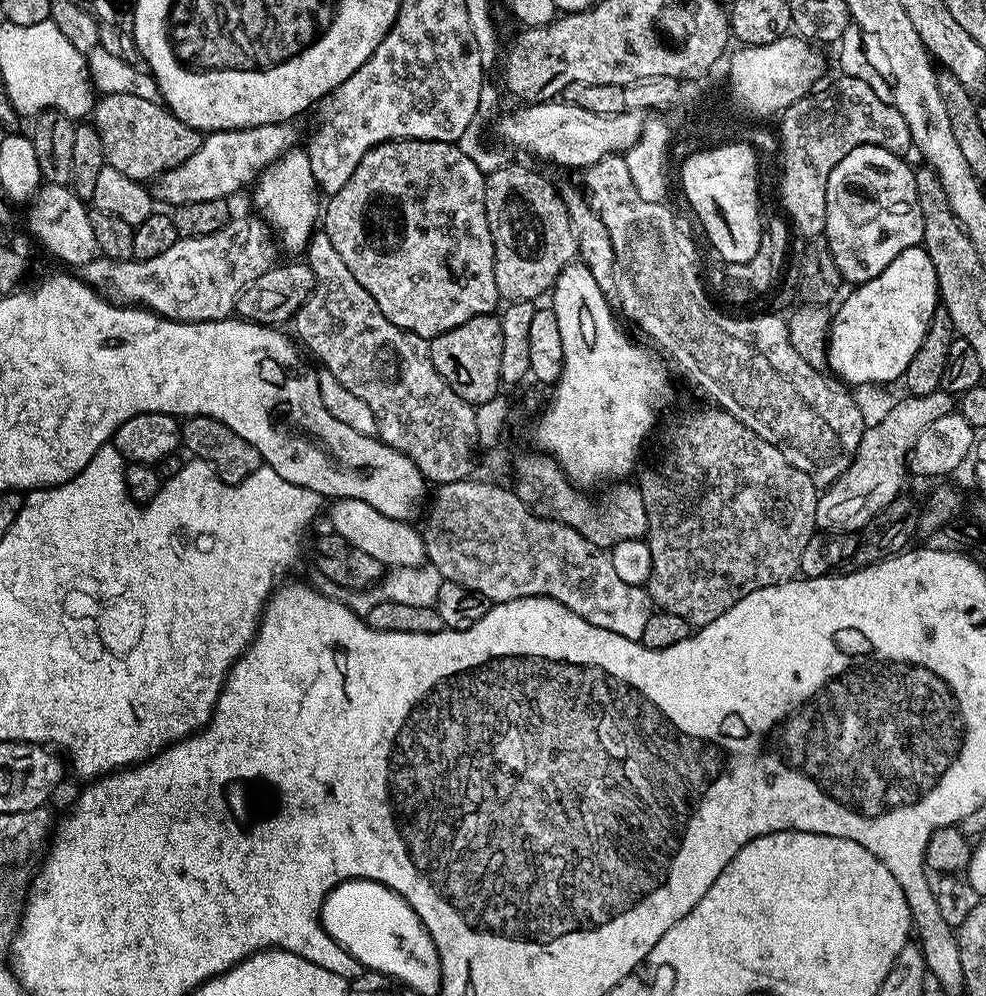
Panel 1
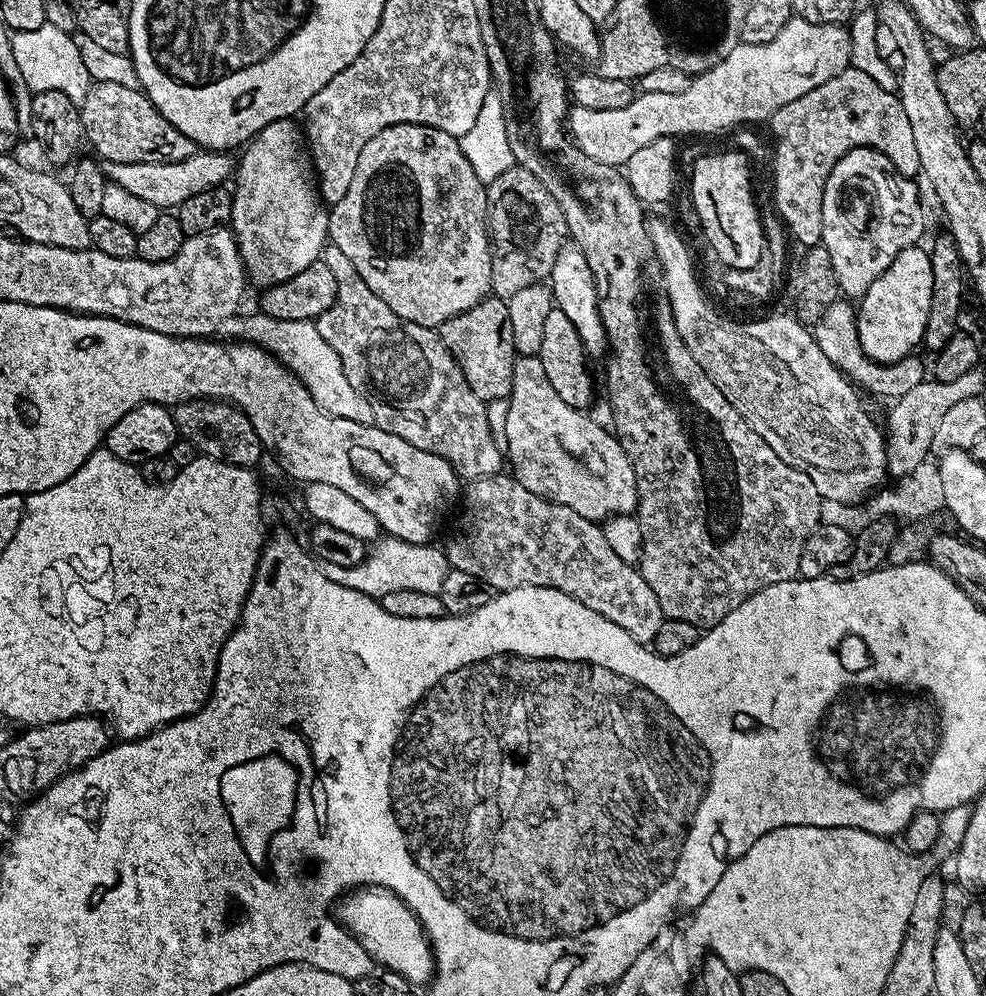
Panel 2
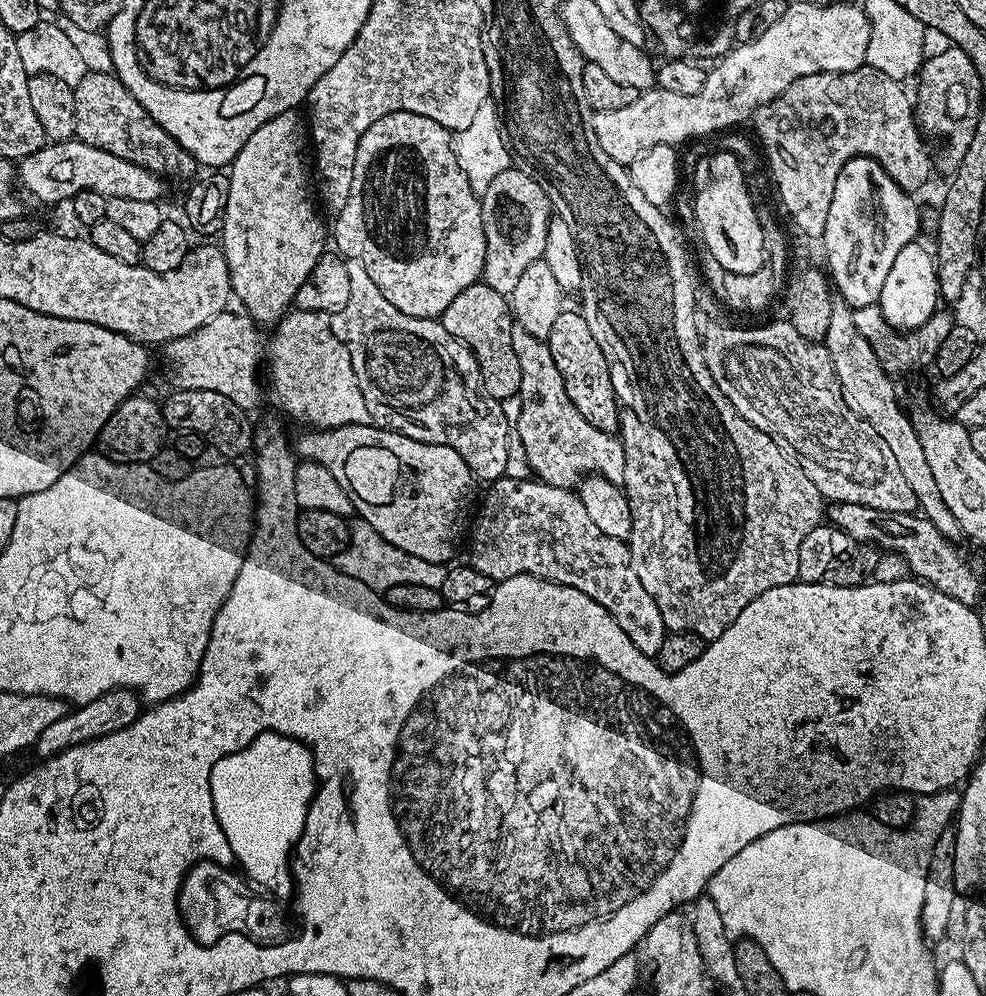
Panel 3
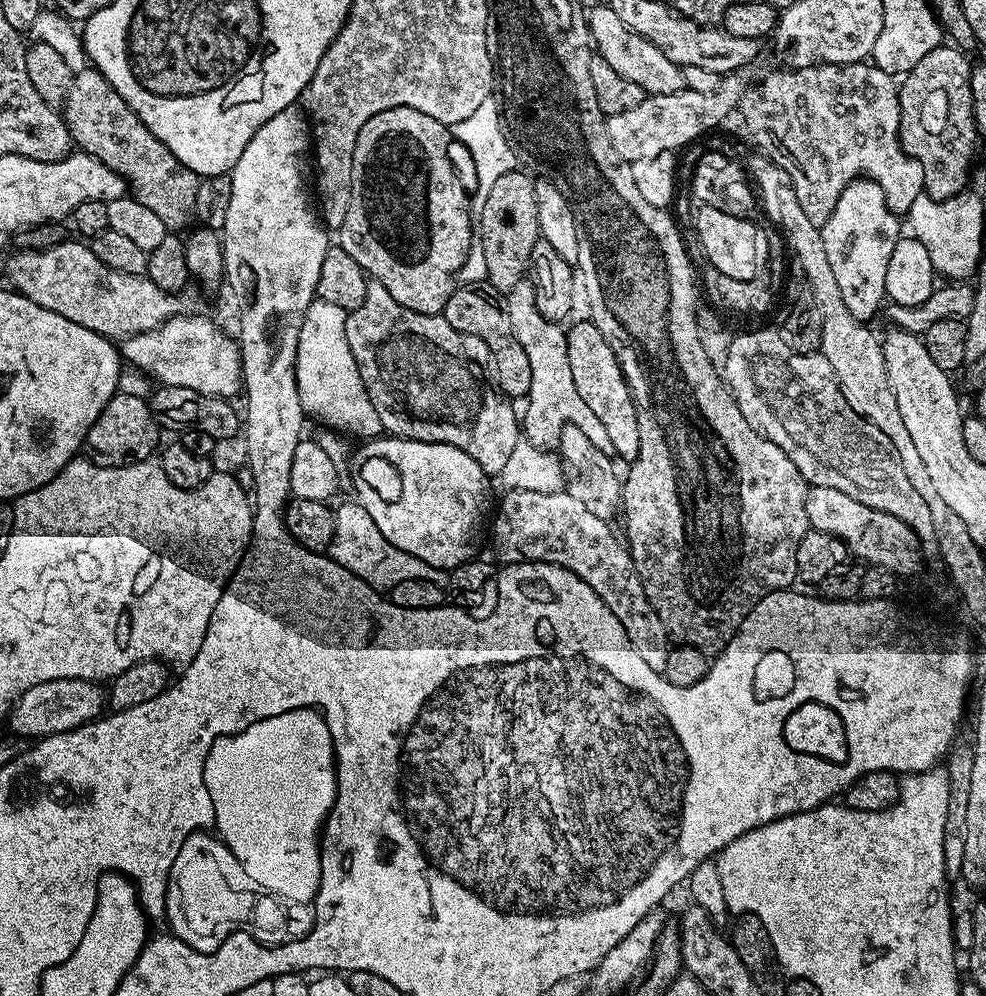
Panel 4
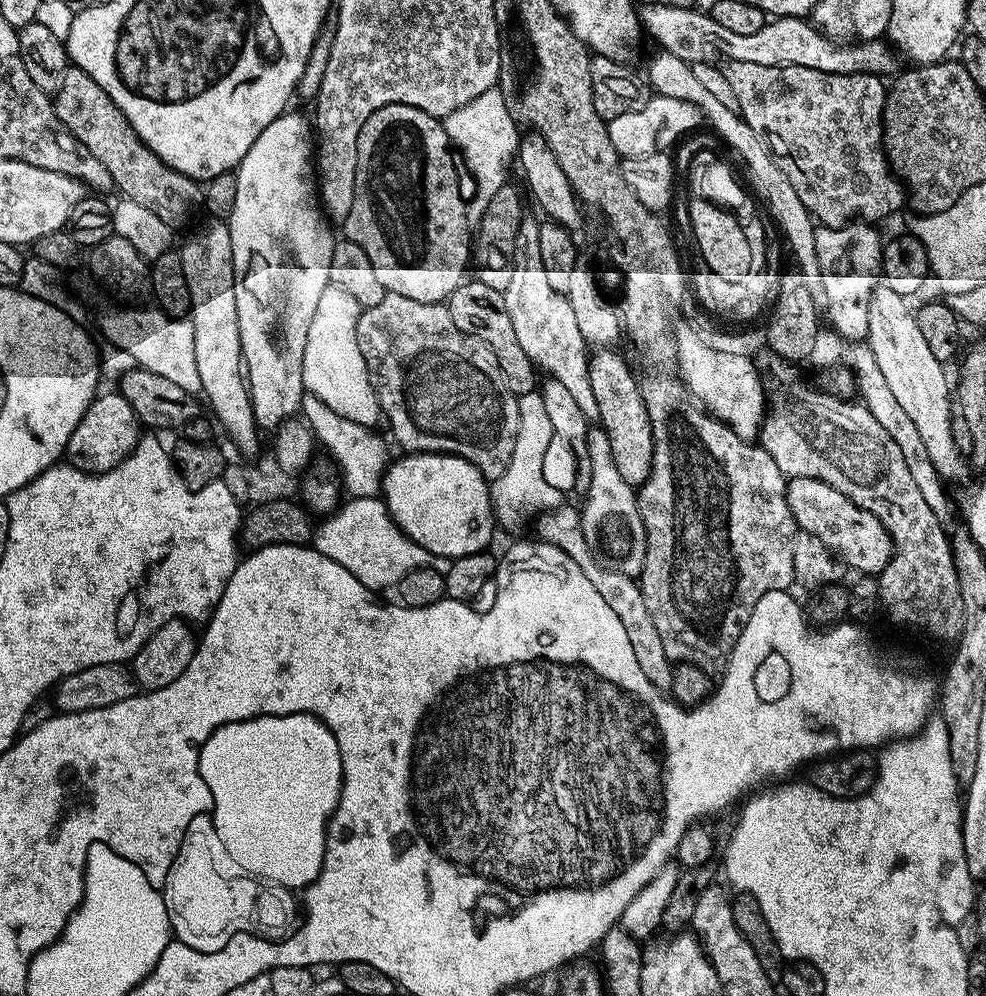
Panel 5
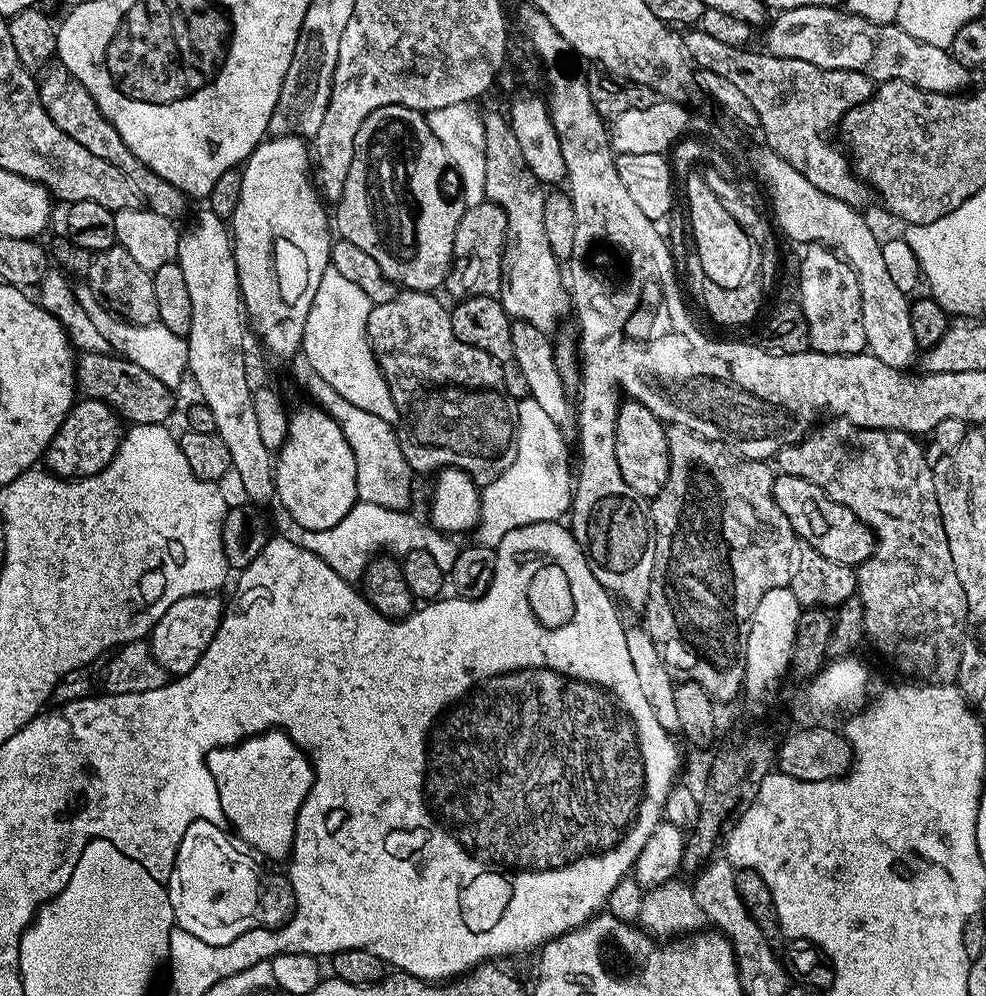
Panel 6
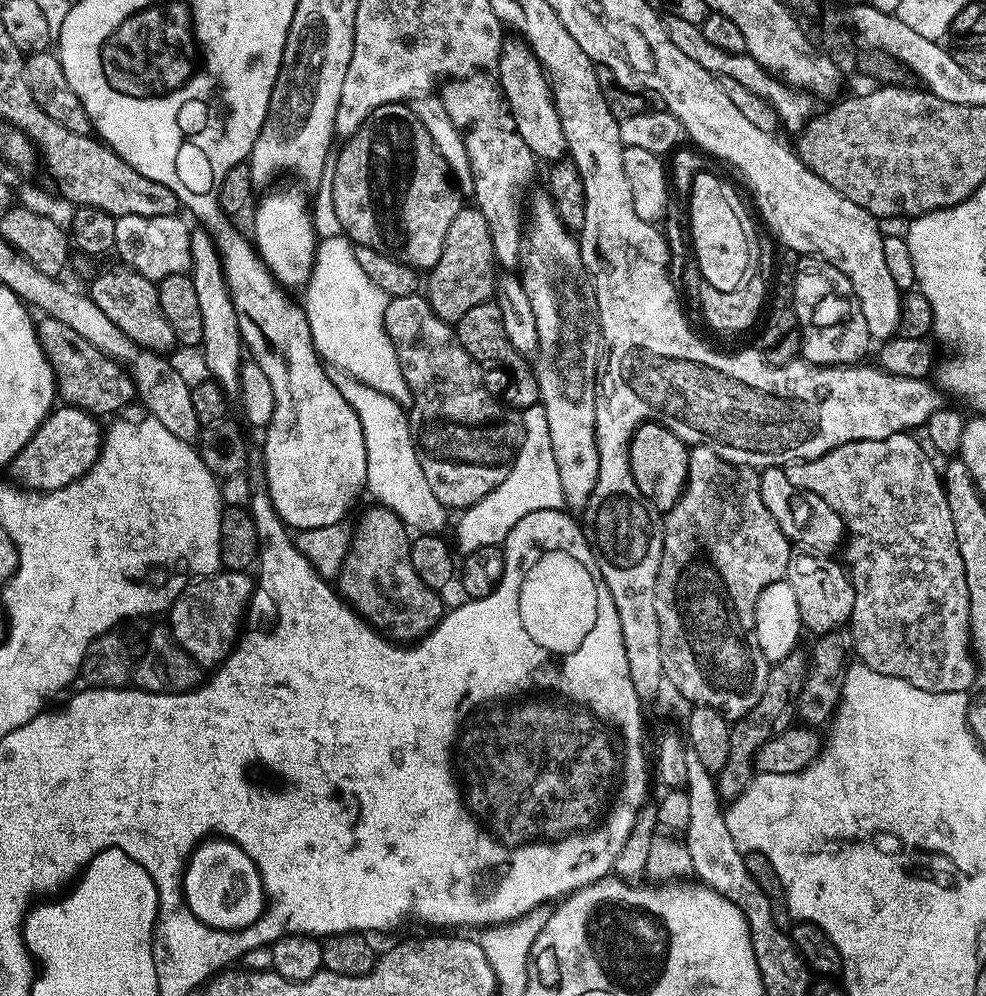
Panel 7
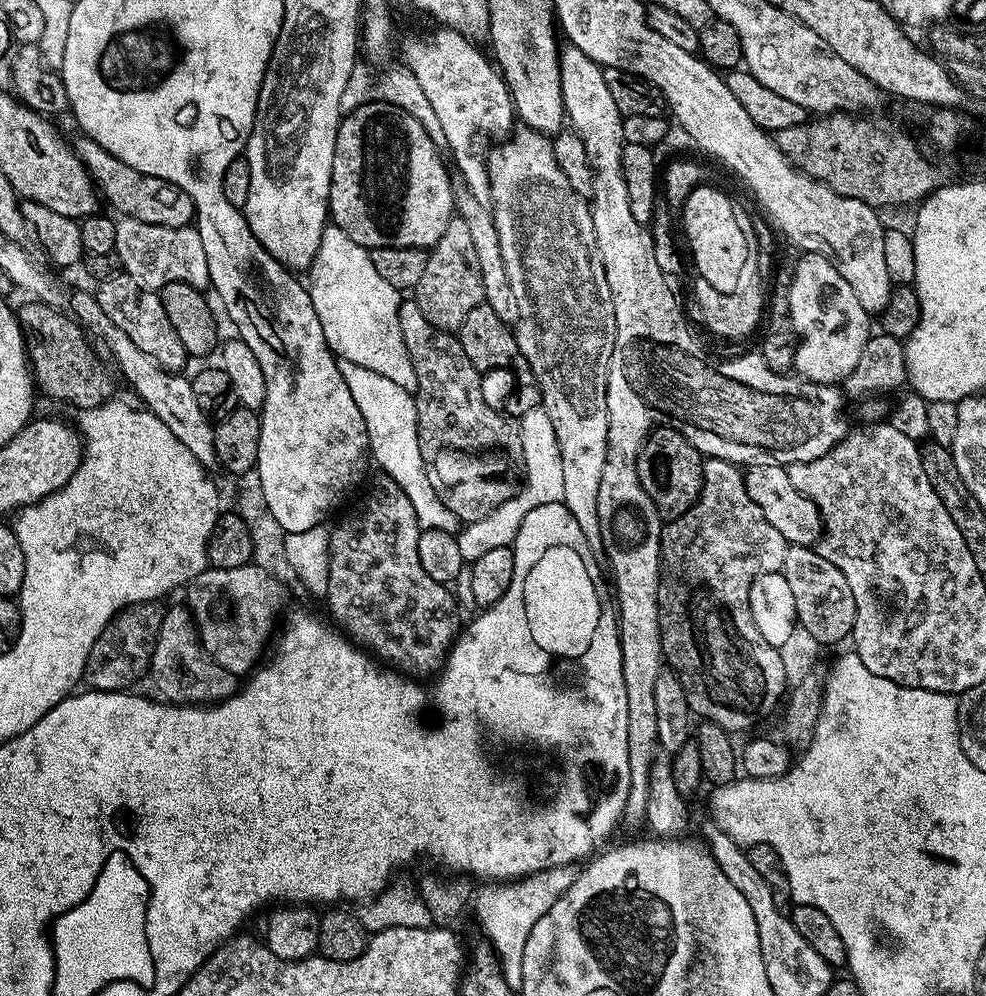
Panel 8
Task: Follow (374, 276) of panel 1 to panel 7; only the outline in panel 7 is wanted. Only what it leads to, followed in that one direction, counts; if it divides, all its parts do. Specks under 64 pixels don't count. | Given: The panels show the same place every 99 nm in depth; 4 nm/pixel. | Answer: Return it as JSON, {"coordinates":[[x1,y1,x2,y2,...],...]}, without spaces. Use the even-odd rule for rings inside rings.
{"coordinates":[[407,103,387,104,375,108,358,126,356,133,347,137,343,144,344,149,337,160,335,157,334,167,331,169,332,212,340,223,339,231,353,245,401,260,403,264,409,264,417,270,431,270,442,254,446,230,450,230,454,214,458,214,462,207,462,196,454,187,447,163,435,148,426,126,419,121]]}

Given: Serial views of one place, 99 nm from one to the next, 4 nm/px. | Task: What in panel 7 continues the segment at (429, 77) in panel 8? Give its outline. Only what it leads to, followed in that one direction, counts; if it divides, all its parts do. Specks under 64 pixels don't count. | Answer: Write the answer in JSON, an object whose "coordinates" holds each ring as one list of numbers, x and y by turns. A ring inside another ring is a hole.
{"coordinates":[[473,74,470,76,463,77,459,82,448,82,444,89,439,89,438,95,442,103,445,104,446,112,450,116,451,122,457,127,461,134,461,138,464,139,466,154,469,155,470,170,473,176,473,190,471,195,476,198,474,200,475,207,480,209,480,213,486,218,488,223,488,229,492,235,492,255,495,263,500,264,504,268,515,269,520,262,520,241,522,239,522,216,520,220,520,214,518,212,520,206,520,200,516,194,517,190,520,189,524,183,527,182,528,178,532,174,532,164,534,165,534,157,530,149,526,146,526,142,522,142,522,134,518,134,518,126,514,126,514,118,510,114,510,106,508,105,508,99,504,97,504,93,501,92,499,83,495,79,492,80,488,77,488,74]]}

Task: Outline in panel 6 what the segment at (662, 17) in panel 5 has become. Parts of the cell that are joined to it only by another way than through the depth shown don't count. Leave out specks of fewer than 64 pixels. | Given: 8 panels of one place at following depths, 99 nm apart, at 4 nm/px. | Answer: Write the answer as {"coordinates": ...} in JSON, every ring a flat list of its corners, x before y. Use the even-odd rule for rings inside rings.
{"coordinates":[[802,6,779,11,776,21,767,25,763,51,772,56,798,58,820,69,854,70,866,74,873,83,904,81,927,92,956,94,963,91,970,76,944,48,922,43,906,34,896,23,876,24,841,7]]}

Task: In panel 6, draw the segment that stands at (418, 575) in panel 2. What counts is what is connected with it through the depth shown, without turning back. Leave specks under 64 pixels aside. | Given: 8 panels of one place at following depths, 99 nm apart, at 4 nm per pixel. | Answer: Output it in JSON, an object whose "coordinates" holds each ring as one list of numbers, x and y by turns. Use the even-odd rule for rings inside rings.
{"coordinates":[[357,502,342,518,342,522,330,526,330,530,310,530,306,533,306,546,310,554,318,554,338,578,356,582,363,577,368,565,372,563,377,553,387,554,393,558,402,558,410,554,410,550,426,550,438,562,445,574,451,573,454,562,461,550,459,543,455,544,451,535,439,529,424,524,416,516,407,516,407,511,399,508,387,508,377,504]]}

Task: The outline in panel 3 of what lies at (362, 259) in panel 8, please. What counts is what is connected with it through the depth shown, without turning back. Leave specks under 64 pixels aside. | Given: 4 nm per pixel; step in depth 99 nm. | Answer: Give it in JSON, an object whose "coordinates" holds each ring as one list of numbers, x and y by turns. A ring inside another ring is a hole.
{"coordinates":[[289,311,274,331,268,344,272,388,290,415,305,420,305,425,316,430,372,423,366,398,362,398,358,378,354,378,354,366,350,366,350,354,338,342,331,319,325,313]]}

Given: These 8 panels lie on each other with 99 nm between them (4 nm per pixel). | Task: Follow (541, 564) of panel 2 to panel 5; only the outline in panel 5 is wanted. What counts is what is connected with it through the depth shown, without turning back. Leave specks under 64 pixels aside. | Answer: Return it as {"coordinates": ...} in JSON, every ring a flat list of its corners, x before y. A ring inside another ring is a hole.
{"coordinates":[[561,506,544,510,539,513,538,519,540,521,536,524,537,533,535,535,544,544,556,544,563,552,570,554,570,558,574,558,574,562,578,562,578,566,584,571,586,578,590,578,594,590,598,590,598,594,602,594,606,606,610,606,610,610,614,610,614,614,618,614,618,619,622,621,622,626,626,630,626,638,630,638,630,646,634,646,634,658,638,658,638,666,642,666,642,674,646,674,646,678,650,678,650,682,655,688,671,689,674,664,669,660,666,650,662,650,662,638,658,638,658,630,654,630,654,622,650,618,650,610,646,610,646,598,642,598,639,583,633,577,608,567,607,563,598,559,592,545,586,542,579,507]]}

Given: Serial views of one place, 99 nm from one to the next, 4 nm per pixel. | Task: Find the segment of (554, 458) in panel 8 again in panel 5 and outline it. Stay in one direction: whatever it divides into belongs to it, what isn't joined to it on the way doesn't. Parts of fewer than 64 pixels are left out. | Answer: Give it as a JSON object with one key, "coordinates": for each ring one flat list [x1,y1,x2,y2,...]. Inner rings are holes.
{"coordinates":[[539,391,519,397,520,421,518,422,518,442,514,442,514,454,510,458,510,466,497,480,491,481,492,511,497,521,508,528,516,528,528,512,533,514,541,510,561,507,562,494,545,481,542,476,542,462,546,448,550,446,551,426,546,414,545,403]]}

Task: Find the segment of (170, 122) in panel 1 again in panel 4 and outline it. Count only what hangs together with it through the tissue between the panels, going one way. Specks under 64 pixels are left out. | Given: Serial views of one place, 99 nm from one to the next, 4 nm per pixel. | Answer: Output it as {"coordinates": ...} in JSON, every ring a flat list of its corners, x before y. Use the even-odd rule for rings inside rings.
{"coordinates":[[85,66,73,75,70,94,66,94,62,105,62,115,73,145,88,156,98,158,98,162,110,166,114,174,121,176,128,183,131,196,158,214,169,233,180,234,183,228,193,227,201,177,194,170,184,168,166,145,154,138,142,118,126,106,122,94,106,82,97,68]]}

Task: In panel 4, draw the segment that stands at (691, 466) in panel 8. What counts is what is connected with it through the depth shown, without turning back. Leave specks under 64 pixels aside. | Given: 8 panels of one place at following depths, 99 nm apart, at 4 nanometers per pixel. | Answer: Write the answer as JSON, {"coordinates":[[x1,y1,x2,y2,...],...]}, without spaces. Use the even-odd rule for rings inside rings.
{"coordinates":[[583,318,571,329,567,329,568,357,570,370,574,373,574,386,578,386,578,398,590,406,598,422,606,429,610,437,612,452,620,455,625,462,638,458,638,414,634,406,634,398,630,386,624,377,622,366,606,338,602,338,602,330,594,326,591,319]]}

